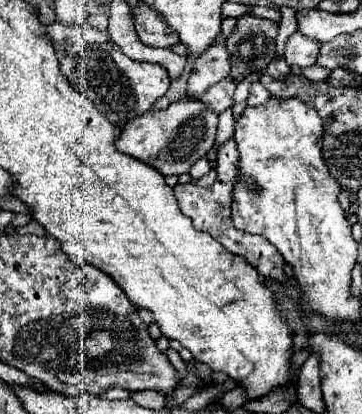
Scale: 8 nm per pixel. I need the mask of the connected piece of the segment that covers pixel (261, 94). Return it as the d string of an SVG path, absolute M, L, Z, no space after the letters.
M256 81L256 83L252 83L252 87L250 87L250 95L248 95L248 99L246 99L246 105L260 105L260 103L266 103L268 99L270 99L268 89L266 89L260 81Z

